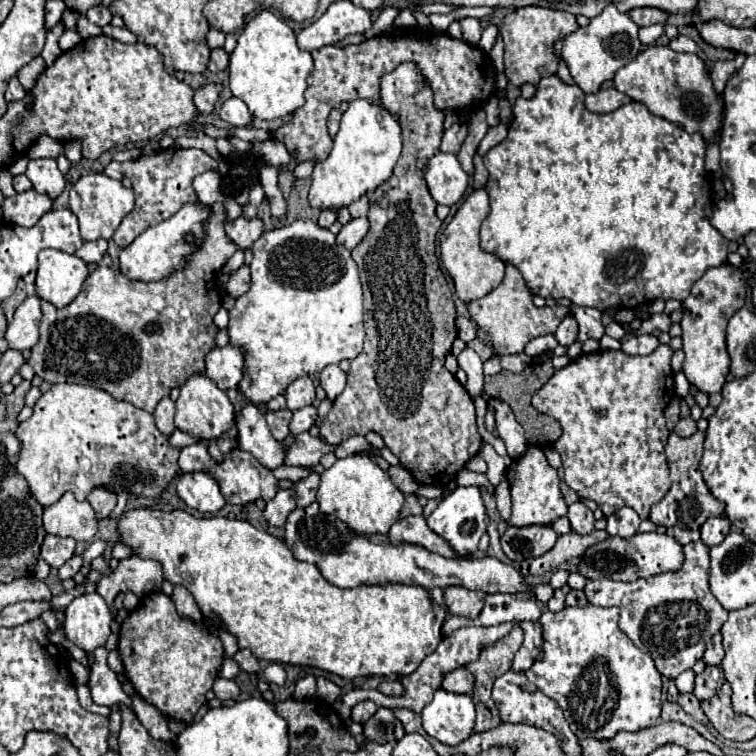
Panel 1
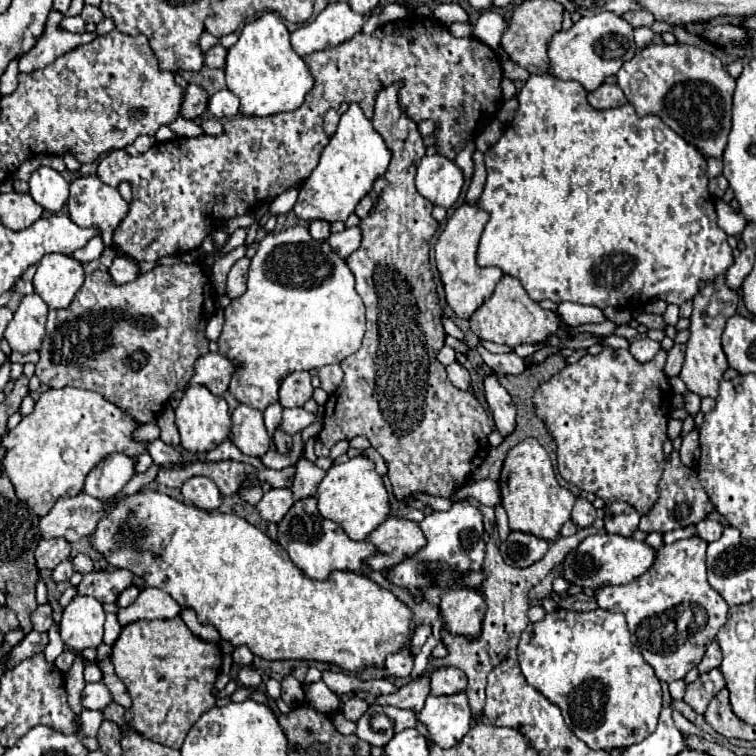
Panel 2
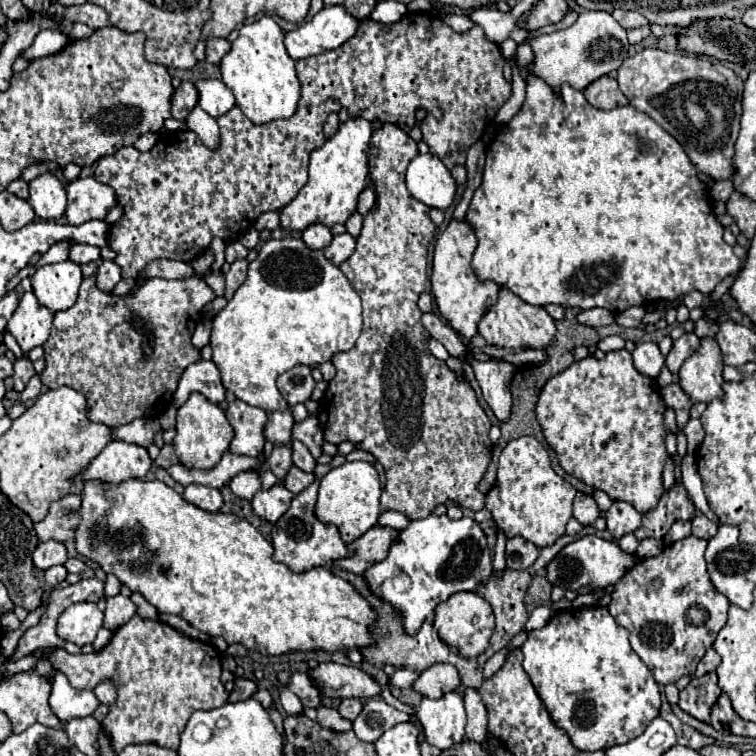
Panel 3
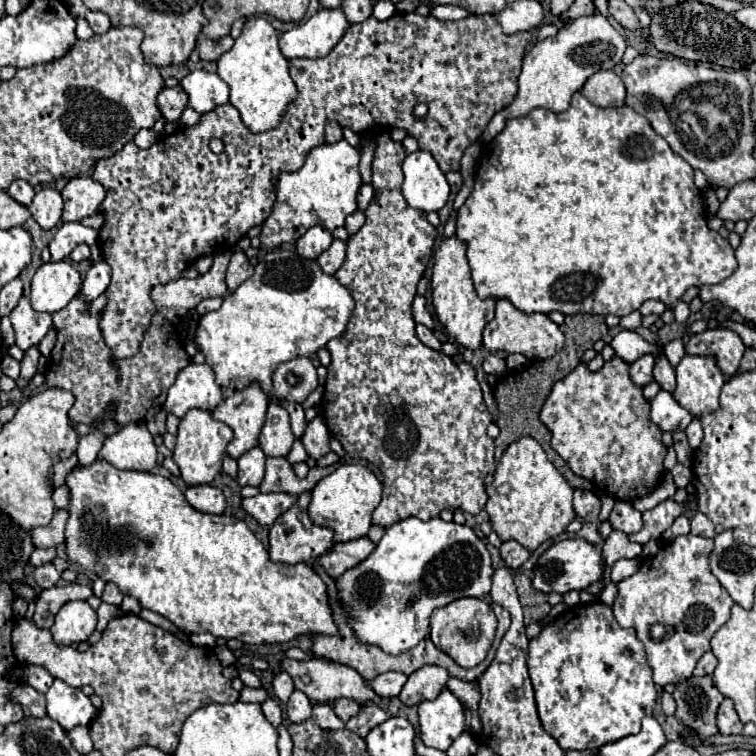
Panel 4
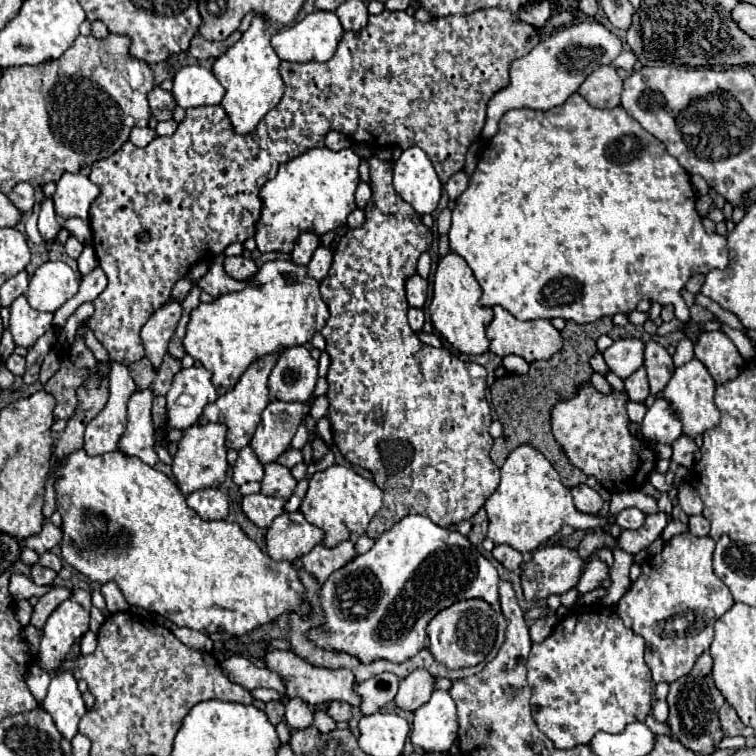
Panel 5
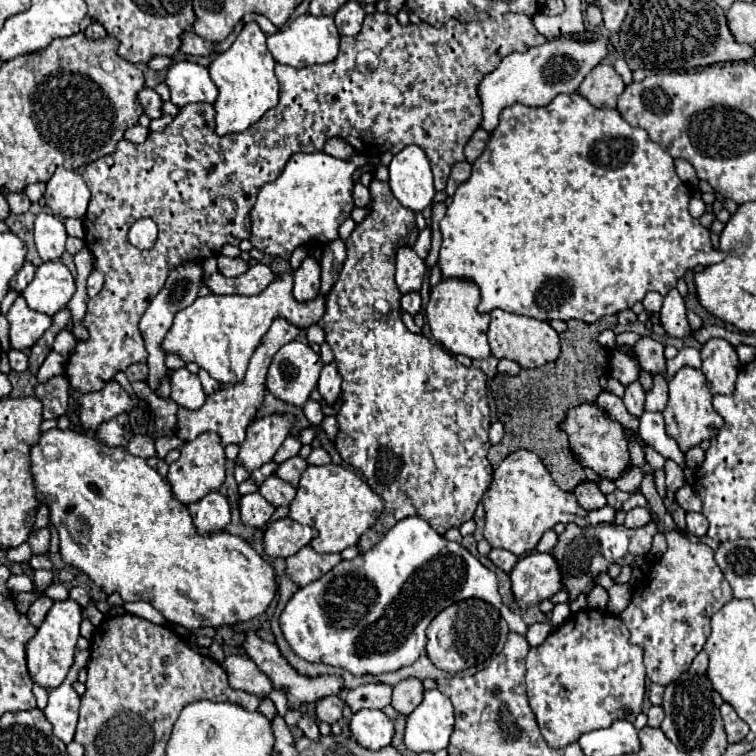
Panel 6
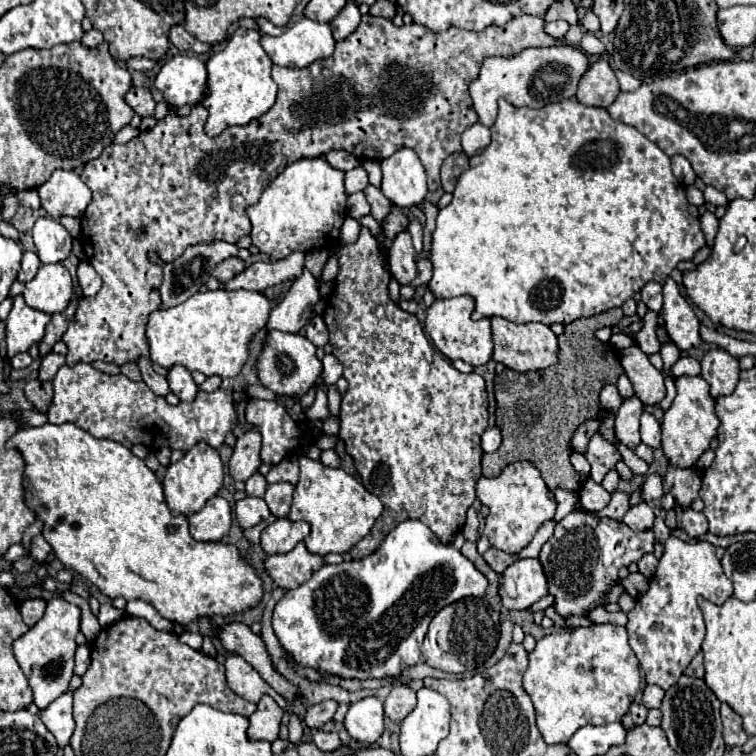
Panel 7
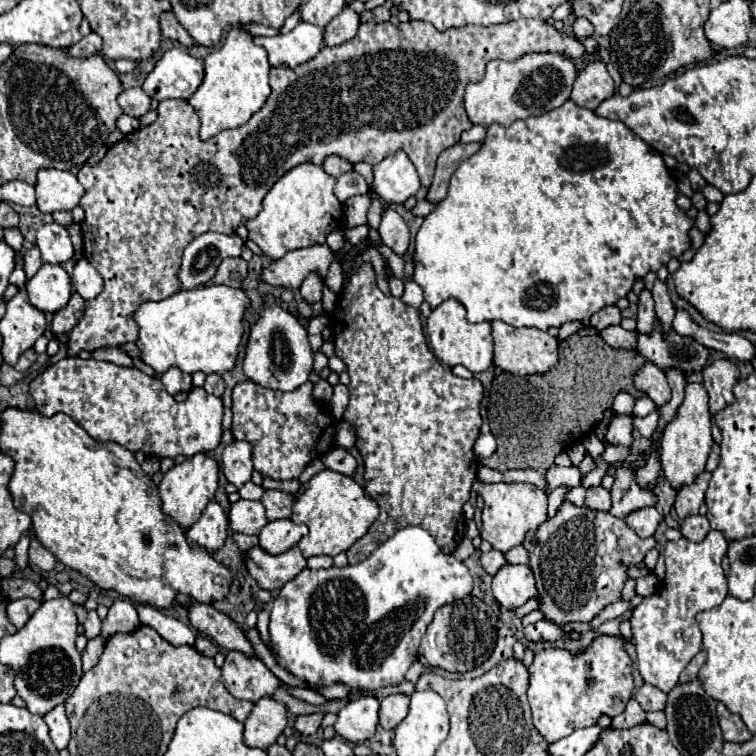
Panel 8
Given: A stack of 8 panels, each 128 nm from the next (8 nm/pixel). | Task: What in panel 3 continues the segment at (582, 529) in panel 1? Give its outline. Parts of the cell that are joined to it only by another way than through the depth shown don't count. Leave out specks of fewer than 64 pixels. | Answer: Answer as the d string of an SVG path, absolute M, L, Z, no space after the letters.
M578 492L576 498L574 498L574 518L580 524L586 526L586 524L594 524L598 516L600 516L600 510L598 510L594 498L588 496L588 494Z

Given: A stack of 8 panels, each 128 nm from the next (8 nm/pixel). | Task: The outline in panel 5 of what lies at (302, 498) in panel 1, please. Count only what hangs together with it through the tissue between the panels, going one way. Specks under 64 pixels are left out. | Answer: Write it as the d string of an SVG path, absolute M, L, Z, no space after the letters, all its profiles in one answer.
M288 448L276 462L282 464L282 466L286 466L286 468L292 468L294 464L302 462L302 452L300 450L294 450L294 448Z

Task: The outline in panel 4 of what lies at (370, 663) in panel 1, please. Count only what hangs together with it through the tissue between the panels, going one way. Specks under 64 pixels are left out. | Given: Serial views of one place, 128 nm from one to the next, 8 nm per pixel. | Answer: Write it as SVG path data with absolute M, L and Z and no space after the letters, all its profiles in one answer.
M98 458L90 466L76 466L68 476L66 476L66 486L70 490L70 504L68 504L68 524L66 524L66 554L72 562L82 566L88 572L94 572L98 578L104 582L114 582L122 594L134 596L142 608L150 608L162 616L166 616L174 626L188 634L200 634L200 632L210 632L212 636L222 636L222 638L238 638L246 644L274 644L274 642L288 642L300 634L310 634L310 632L334 632L334 622L332 622L332 610L328 606L326 598L326 584L320 580L320 576L306 564L276 564L270 560L266 548L262 542L250 532L244 520L232 518L232 516L218 516L218 514L204 514L194 510L184 494L180 492L178 486L174 486L168 478L156 476L150 472L140 472L140 470L118 470L110 462Z

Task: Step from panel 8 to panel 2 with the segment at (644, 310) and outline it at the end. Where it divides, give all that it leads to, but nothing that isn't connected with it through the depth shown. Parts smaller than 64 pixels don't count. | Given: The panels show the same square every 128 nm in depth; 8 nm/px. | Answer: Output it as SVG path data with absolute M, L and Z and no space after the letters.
M686 392L684 394L684 408L690 416L696 416L700 412L700 396L694 392Z

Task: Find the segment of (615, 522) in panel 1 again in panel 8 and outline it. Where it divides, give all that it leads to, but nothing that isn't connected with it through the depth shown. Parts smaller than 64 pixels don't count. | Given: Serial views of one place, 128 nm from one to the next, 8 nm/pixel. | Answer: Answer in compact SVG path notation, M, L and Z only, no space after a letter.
M642 508L642 510L632 512L624 520L640 538L648 538L648 536L654 536L660 524L660 514L656 512L656 508Z

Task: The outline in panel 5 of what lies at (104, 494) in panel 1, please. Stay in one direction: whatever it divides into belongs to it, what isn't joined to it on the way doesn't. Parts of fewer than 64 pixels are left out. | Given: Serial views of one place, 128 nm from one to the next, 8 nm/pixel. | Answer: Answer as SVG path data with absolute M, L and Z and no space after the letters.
M150 388L134 392L128 400L128 428L122 436L120 450L128 456L136 456L148 466L158 462L154 452L154 424L152 424L152 400L154 392Z

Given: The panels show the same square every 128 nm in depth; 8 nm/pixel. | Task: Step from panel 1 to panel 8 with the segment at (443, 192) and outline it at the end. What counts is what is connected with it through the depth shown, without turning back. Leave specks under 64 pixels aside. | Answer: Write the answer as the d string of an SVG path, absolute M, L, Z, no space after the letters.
M402 150L384 158L372 170L374 170L372 188L388 204L404 204L420 188L416 168Z

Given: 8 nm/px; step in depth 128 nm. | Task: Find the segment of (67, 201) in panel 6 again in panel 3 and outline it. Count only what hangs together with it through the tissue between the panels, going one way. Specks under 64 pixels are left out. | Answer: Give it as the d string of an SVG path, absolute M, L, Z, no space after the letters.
M78 178L66 186L68 224L84 224L88 220L104 220L106 212L116 206L116 194L110 186L88 178Z

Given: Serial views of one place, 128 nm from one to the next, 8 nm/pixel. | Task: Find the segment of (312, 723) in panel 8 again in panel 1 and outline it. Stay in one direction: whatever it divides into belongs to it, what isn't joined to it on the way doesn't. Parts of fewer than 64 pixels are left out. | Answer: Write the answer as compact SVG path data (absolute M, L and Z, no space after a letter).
M364 700L364 702L358 702L354 708L352 708L352 722L358 722L358 724L364 724L370 716L374 716L374 712L378 710L378 706L370 700Z

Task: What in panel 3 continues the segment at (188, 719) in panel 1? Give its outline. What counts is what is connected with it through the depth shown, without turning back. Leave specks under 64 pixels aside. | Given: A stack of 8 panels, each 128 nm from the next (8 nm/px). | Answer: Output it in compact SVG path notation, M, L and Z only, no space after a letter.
M136 614L114 630L110 642L98 652L68 654L64 648L38 648L34 656L48 652L46 658L74 688L94 688L106 680L116 686L118 698L108 706L110 710L102 720L102 728L110 736L114 752L120 754L130 744L146 742L176 750L192 712L212 710L228 702L230 694L220 682L220 652L216 646L214 654L204 650L206 644L194 642L166 624L144 620Z

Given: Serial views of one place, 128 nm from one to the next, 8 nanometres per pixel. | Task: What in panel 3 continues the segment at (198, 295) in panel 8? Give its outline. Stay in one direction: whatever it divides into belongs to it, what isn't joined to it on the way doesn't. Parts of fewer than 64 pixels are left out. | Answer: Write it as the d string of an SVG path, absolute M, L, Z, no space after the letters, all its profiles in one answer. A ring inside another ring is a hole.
M300 238L268 240L258 252L256 260L248 266L248 278L236 290L226 308L220 310L212 320L210 346L212 362L218 366L222 384L236 398L258 406L266 412L291 410L276 388L276 378L294 368L294 364L322 364L334 356L334 352L350 350L358 332L362 330L362 306L360 296L354 292L340 268L324 258L322 250L310 250ZM309 415L303 422L295 422L292 438L304 442L314 458L318 458L322 454L320 446L322 446L324 436L322 436L322 428L320 428L317 417Z

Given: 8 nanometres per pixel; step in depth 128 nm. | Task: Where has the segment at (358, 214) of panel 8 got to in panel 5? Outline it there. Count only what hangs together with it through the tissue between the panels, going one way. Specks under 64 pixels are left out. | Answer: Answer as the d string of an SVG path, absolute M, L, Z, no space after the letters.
M360 182L358 184L358 188L356 188L356 206L358 208L364 208L366 206L366 202L368 202L368 198L370 198L370 186L368 186L368 182Z

